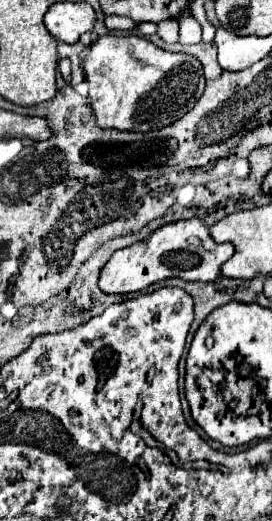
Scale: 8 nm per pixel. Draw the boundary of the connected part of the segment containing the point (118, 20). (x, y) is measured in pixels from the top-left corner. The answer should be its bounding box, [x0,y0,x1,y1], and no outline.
[104,16,138,30]

